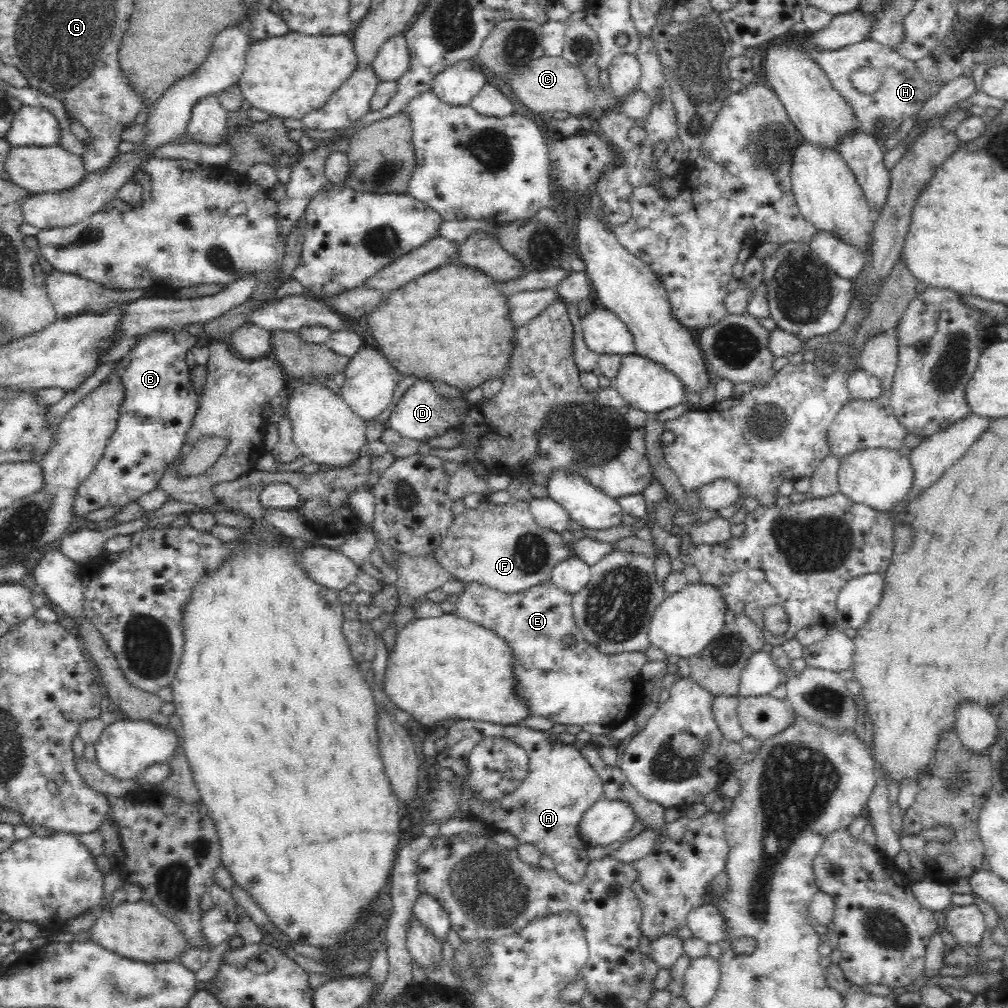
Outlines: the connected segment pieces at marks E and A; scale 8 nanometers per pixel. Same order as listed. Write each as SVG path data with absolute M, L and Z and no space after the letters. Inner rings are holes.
M549 580L517 593L503 593L485 584L468 582L457 594L451 613L494 632L510 647L516 678L514 694L525 706L527 714L547 718L552 723L564 726L600 724L612 730L622 722L633 719L643 706L647 694L642 689L645 680L640 670L650 658L646 652L640 651L604 654L594 644L589 644L575 621L572 599L573 594L556 588ZM568 638L573 643L565 646L565 639Z
M453 720L454 730L446 734L445 747L434 757L435 768L449 768L456 776L466 776L467 762L472 749L486 737L510 739L528 751L529 772L522 785L500 802L472 804L472 812L489 827L508 830L519 842L532 843L541 854L550 856L557 875L572 884L587 876L588 844L579 833L584 813L603 798L600 778L581 752L570 744L553 742L554 734L537 731L517 724L503 725L476 720Z

